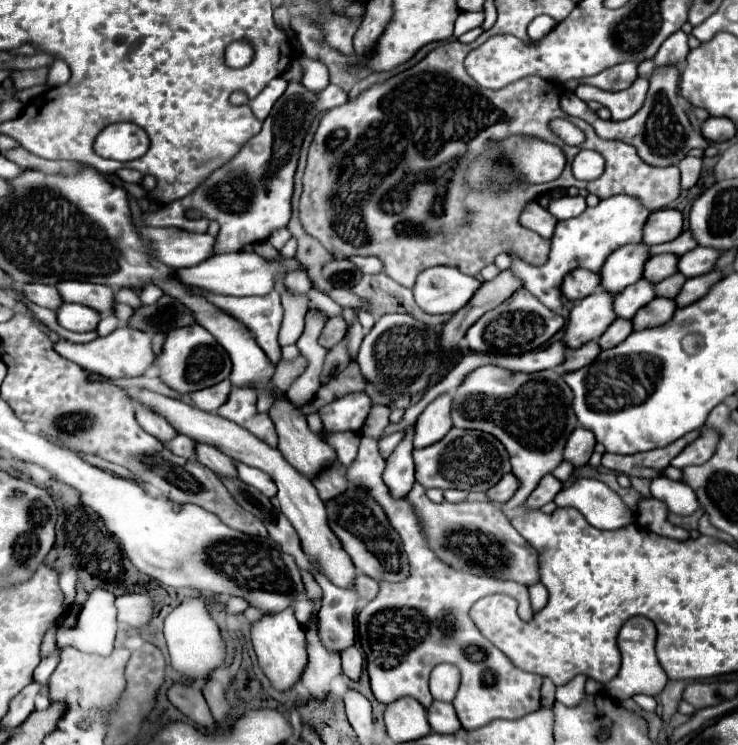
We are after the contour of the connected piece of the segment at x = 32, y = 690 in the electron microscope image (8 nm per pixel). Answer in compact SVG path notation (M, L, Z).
M31 682L29 686L25 686L11 702L9 706L9 714L1 720L1 728L3 726L21 726L21 722L25 722L27 714L31 714L35 710L35 698L41 692L41 684L39 682Z

